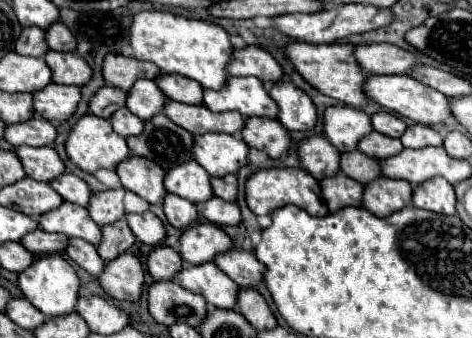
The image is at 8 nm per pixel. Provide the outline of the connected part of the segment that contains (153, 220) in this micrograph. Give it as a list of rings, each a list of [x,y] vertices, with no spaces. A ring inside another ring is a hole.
[[[151,211],[143,213],[143,215],[133,215],[127,213],[127,223],[131,227],[131,231],[135,233],[135,237],[149,245],[149,247],[159,247],[163,245],[167,233],[165,233],[165,225],[161,223],[161,219],[157,215],[153,215]]]

